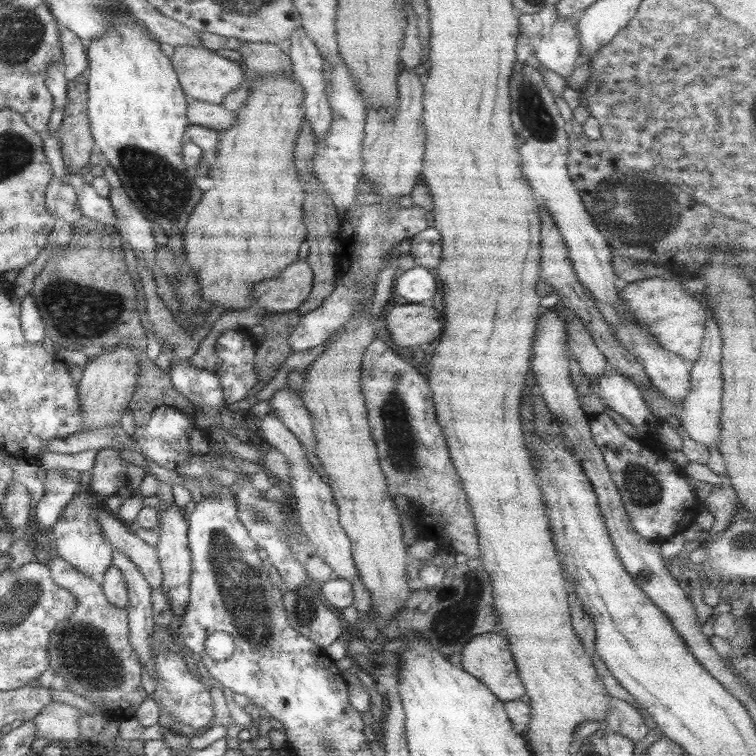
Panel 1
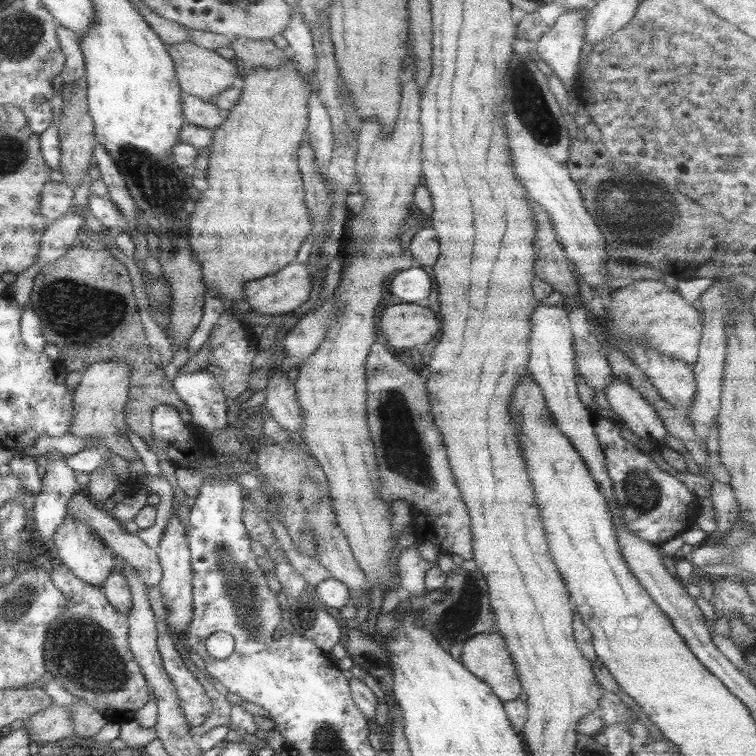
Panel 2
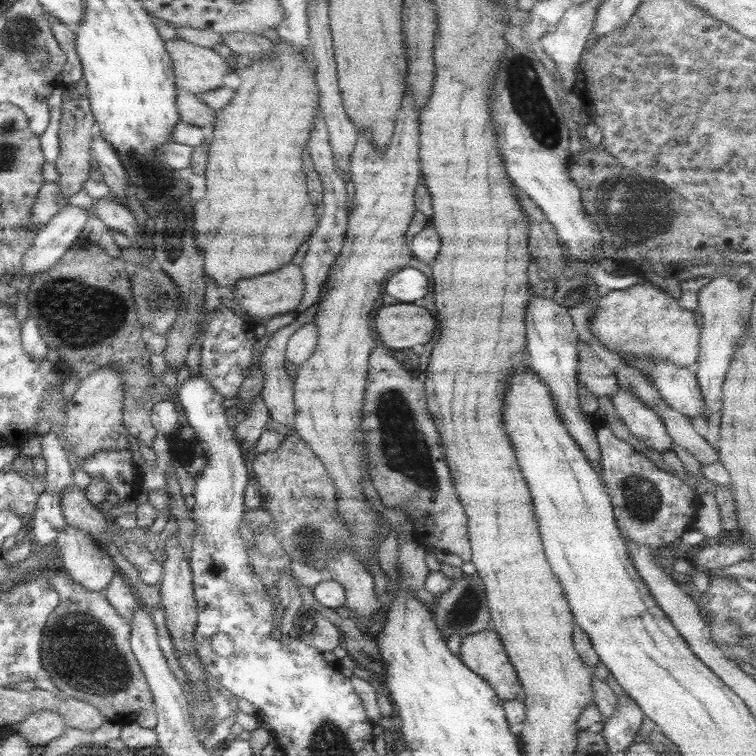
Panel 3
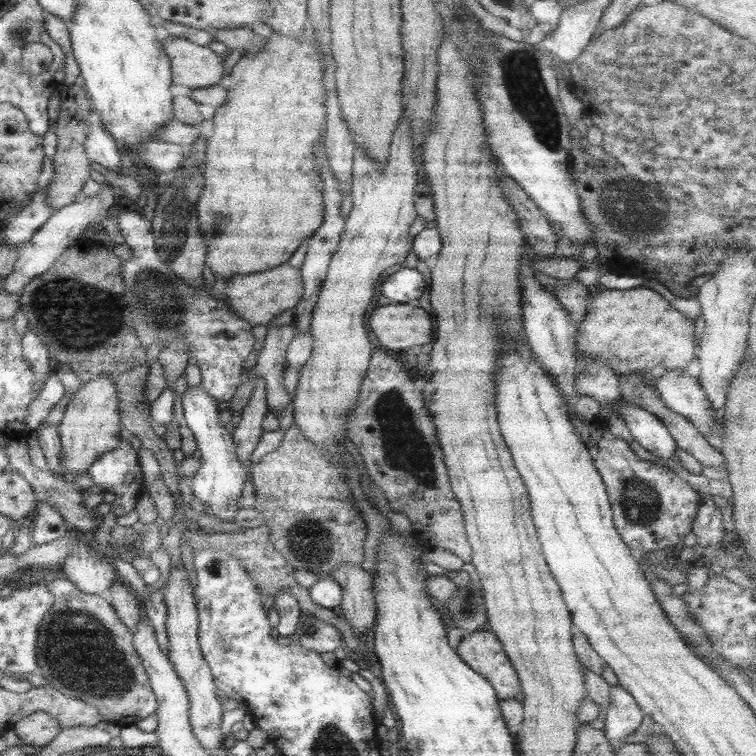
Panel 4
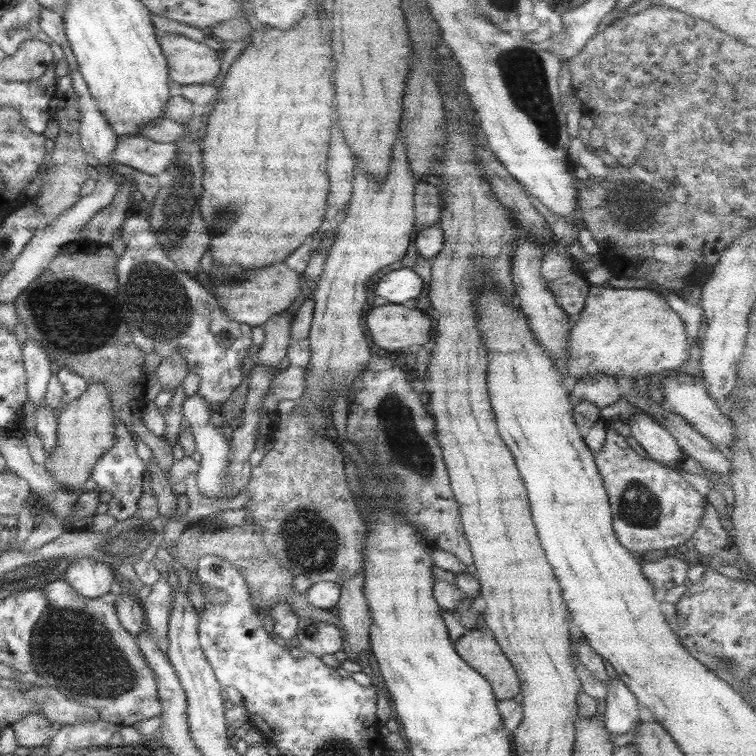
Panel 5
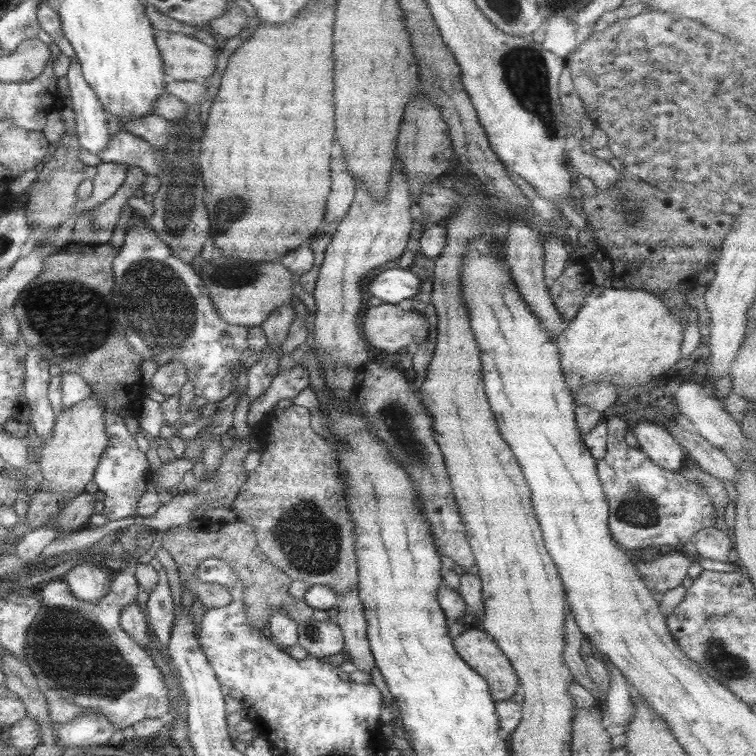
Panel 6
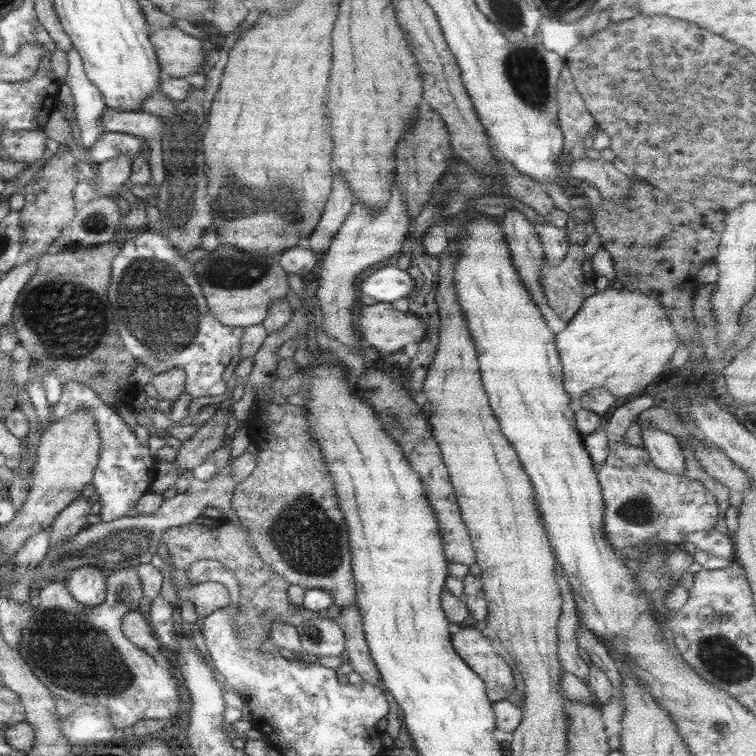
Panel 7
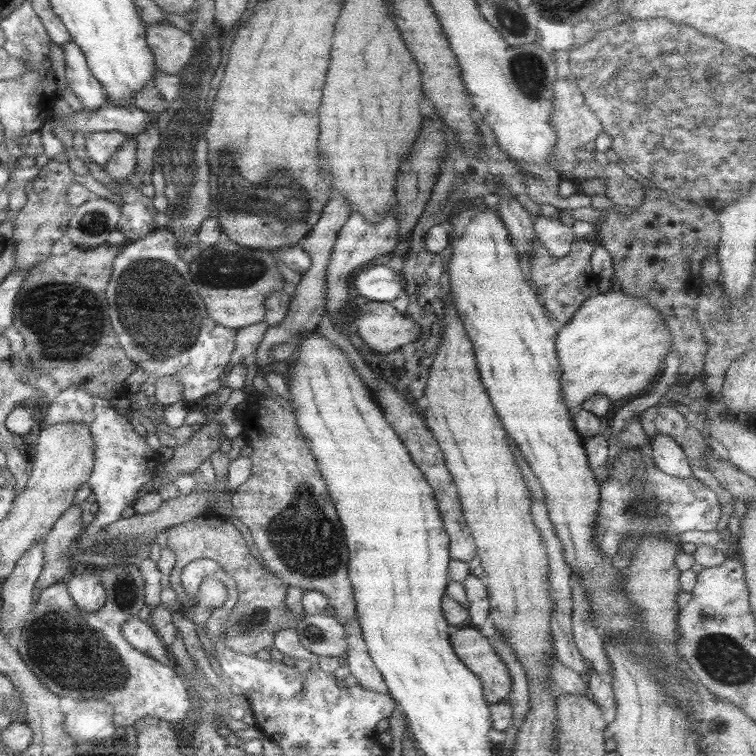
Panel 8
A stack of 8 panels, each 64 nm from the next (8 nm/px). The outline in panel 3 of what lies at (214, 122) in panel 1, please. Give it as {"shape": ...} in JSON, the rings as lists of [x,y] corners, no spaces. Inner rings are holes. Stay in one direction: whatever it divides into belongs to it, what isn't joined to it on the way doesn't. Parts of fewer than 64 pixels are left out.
{"shape":[[[176,88],[176,107],[182,122],[201,128],[212,126],[216,122],[215,112],[200,97],[192,96],[184,88]]]}

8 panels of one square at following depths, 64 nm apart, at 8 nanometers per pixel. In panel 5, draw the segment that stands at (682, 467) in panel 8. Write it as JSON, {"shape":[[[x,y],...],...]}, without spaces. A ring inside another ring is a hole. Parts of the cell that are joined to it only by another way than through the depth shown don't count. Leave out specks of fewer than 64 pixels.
{"shape":[[[634,413],[629,419],[632,438],[644,448],[646,456],[661,465],[680,465],[682,451],[676,439],[650,415]]]}

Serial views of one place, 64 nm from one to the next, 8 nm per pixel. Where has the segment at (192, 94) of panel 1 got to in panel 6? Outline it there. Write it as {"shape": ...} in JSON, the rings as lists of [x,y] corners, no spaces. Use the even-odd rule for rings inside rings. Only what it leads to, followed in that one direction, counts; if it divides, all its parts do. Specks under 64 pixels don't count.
{"shape":[[[157,31],[154,40],[162,58],[166,83],[206,79],[216,70],[218,49],[195,36]]]}

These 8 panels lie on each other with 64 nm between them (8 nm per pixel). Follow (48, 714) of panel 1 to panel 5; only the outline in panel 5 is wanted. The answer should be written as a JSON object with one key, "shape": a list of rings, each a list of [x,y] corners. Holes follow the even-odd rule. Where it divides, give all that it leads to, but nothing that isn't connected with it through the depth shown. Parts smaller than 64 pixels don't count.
{"shape":[[[30,713],[11,726],[18,746],[26,746],[36,752],[49,743],[56,727],[43,713]]]}

